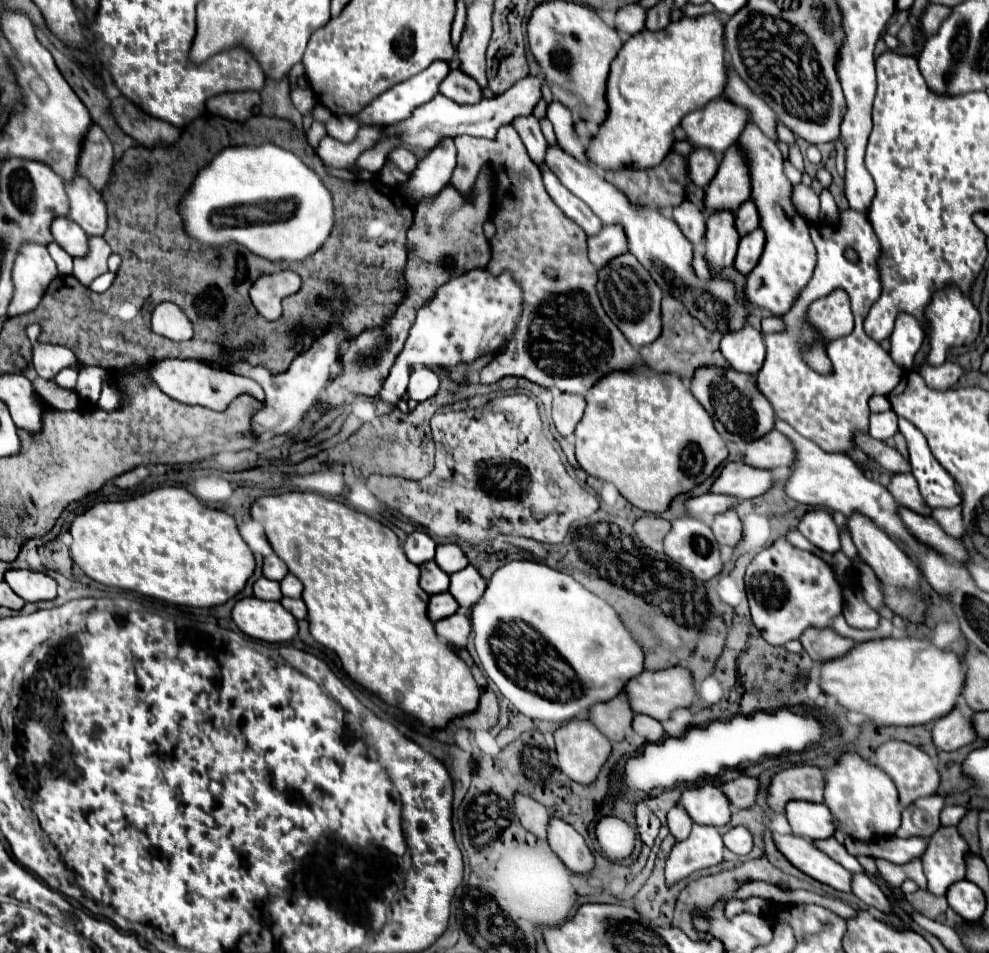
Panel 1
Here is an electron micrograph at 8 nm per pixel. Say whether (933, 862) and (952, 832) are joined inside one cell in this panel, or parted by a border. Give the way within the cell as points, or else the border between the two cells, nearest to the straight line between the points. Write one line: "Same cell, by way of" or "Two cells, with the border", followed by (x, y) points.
Same cell, by way of (930, 860)

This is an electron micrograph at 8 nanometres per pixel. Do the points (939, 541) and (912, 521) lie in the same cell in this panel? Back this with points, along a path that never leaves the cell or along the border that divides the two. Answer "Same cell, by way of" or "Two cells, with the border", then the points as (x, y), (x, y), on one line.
Same cell, by way of (935, 534)

